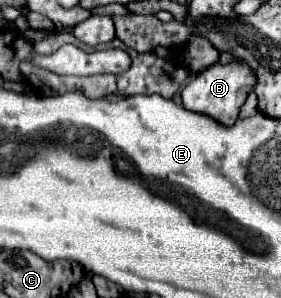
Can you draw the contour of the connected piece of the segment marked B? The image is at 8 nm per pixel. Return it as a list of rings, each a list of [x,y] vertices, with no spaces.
[[[216,63],[208,67],[204,73],[200,73],[198,77],[194,77],[182,89],[182,107],[192,113],[208,115],[220,125],[228,127],[228,125],[234,125],[234,121],[238,119],[238,109],[252,87],[254,87],[254,73],[246,63],[230,63],[230,65]]]

